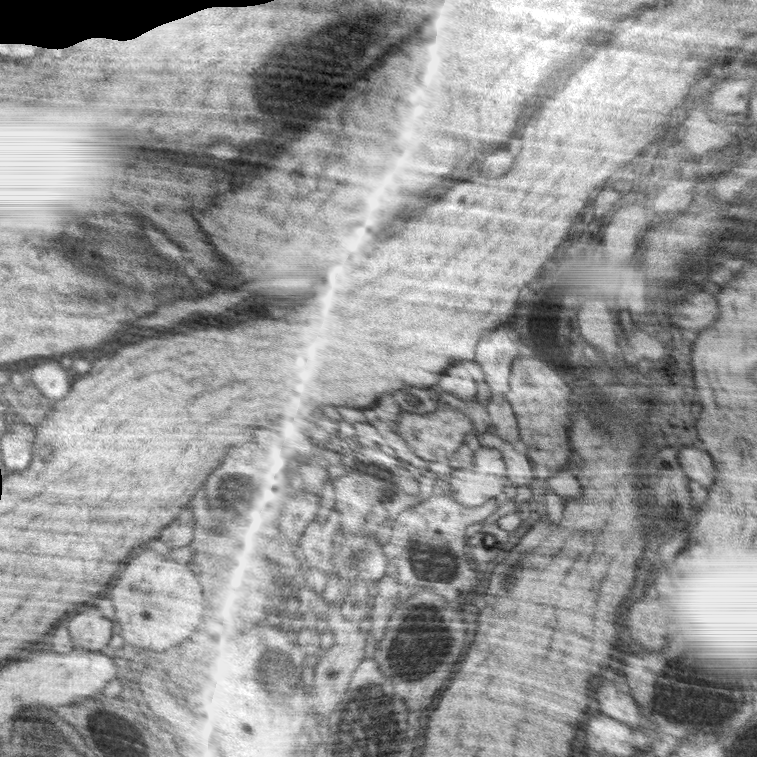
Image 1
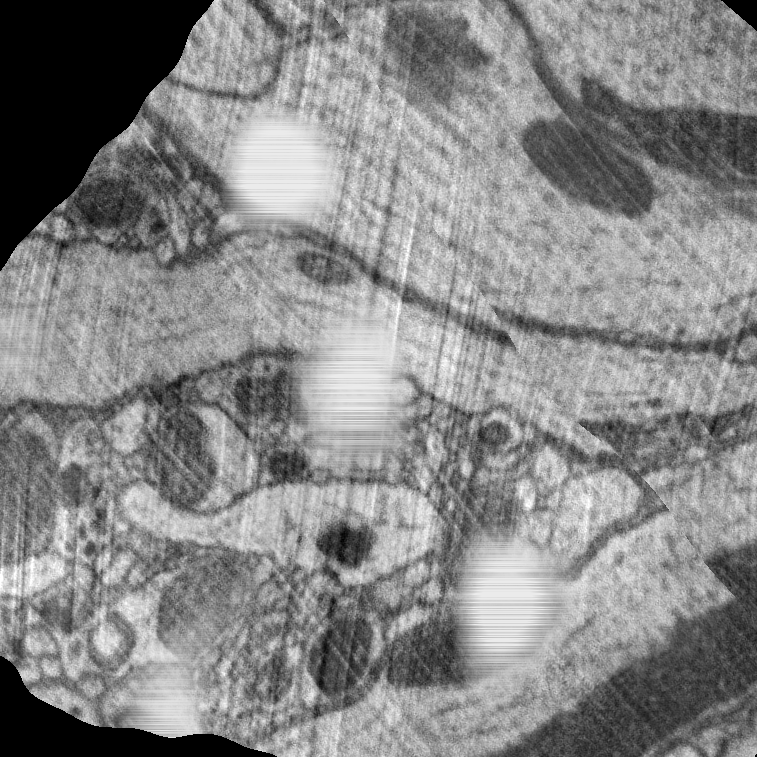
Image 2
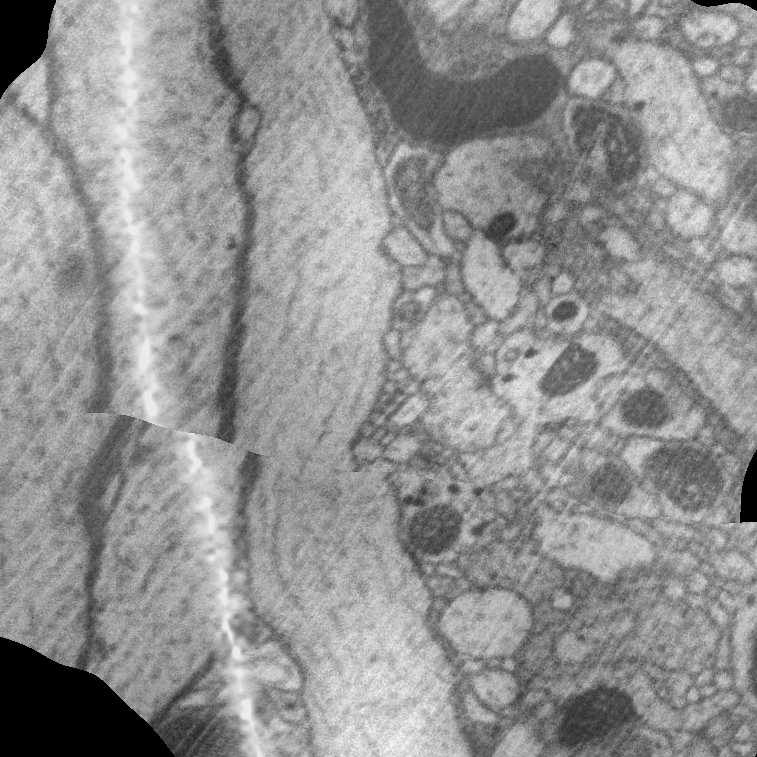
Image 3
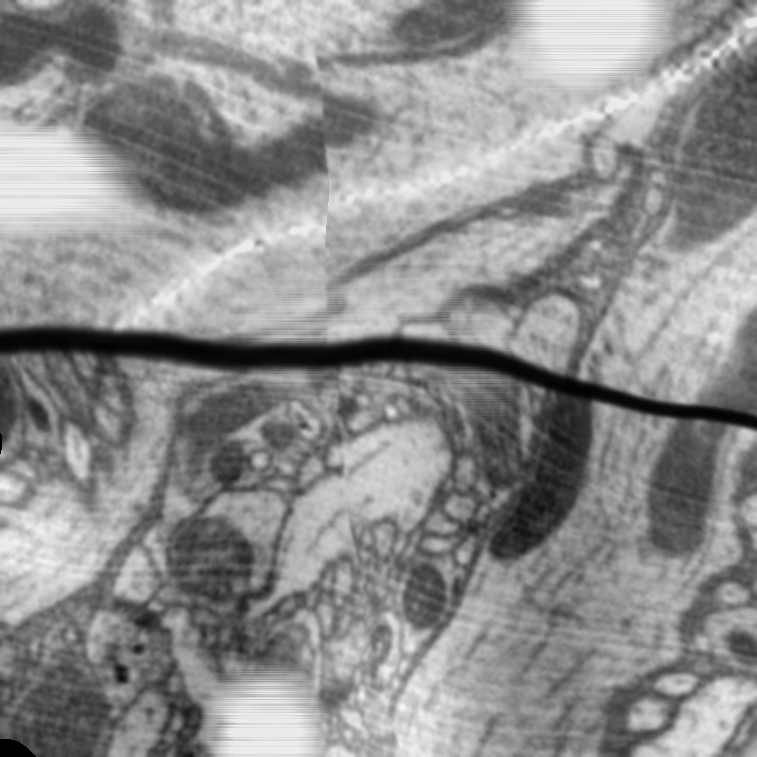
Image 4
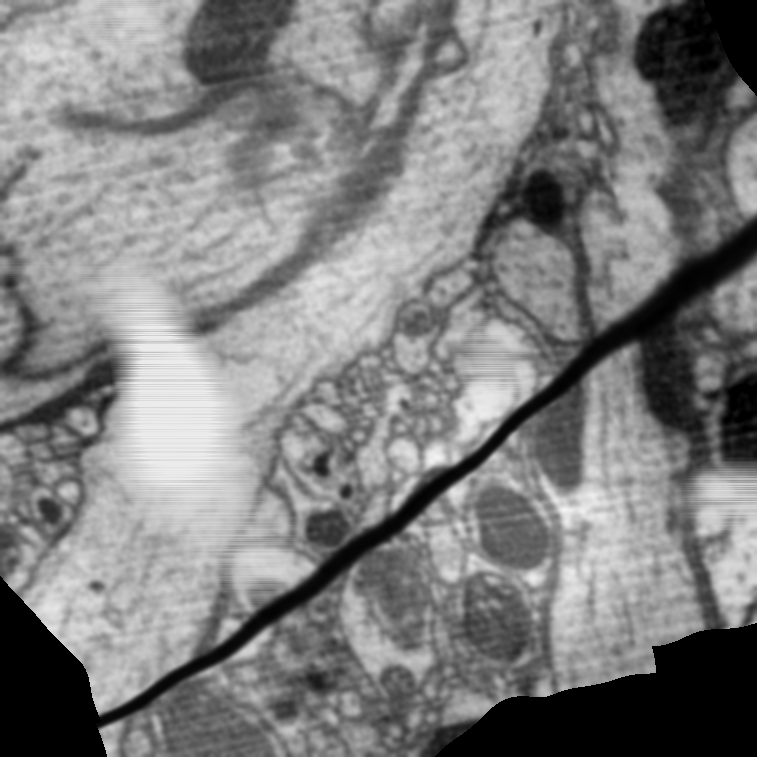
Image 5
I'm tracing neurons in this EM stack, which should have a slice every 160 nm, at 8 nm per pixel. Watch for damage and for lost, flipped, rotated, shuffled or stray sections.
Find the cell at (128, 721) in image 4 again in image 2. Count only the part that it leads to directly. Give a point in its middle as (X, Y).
(37, 575)

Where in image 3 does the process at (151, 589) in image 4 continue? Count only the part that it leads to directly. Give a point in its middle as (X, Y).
(496, 688)

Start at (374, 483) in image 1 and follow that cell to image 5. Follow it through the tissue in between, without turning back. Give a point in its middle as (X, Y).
(404, 452)

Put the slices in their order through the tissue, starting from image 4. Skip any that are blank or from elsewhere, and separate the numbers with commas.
4, 2, 5, 1, 3

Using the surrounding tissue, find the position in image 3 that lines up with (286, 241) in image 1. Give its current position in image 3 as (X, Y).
(180, 312)

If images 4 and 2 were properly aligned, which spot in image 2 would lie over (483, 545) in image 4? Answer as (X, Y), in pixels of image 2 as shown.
(413, 642)

